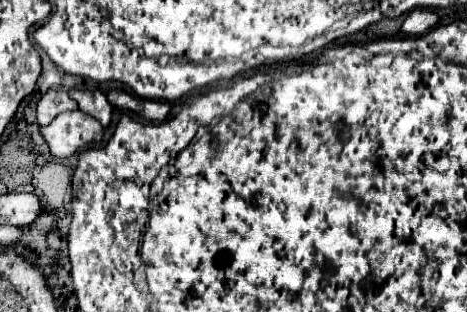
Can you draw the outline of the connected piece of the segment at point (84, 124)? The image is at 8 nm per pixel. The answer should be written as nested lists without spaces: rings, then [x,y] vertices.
[[[73,110],[59,114],[49,126],[43,126],[41,134],[49,142],[53,156],[69,158],[79,148],[91,142],[101,142],[103,126],[93,116],[81,110]]]

